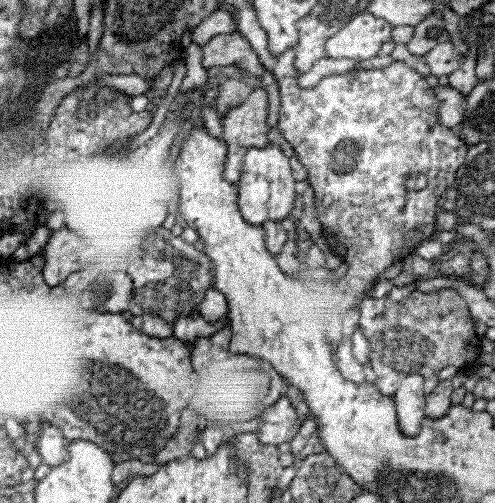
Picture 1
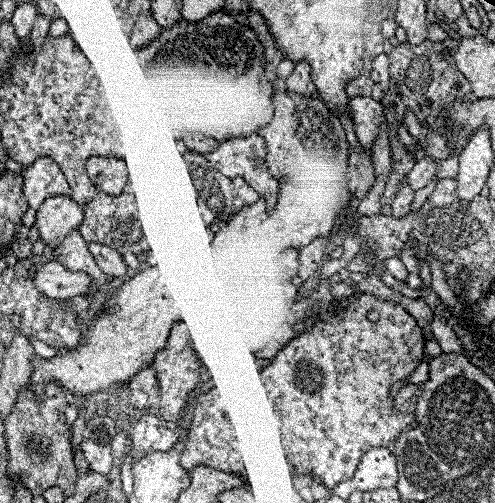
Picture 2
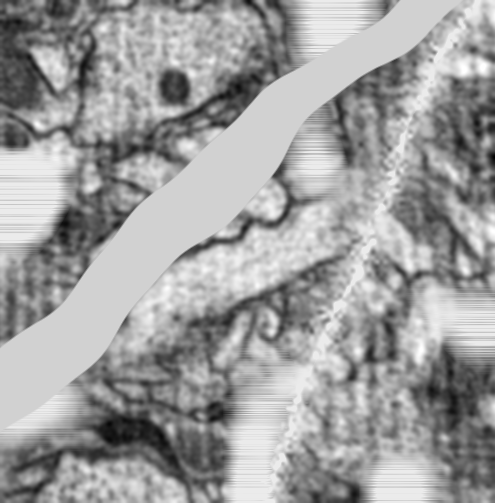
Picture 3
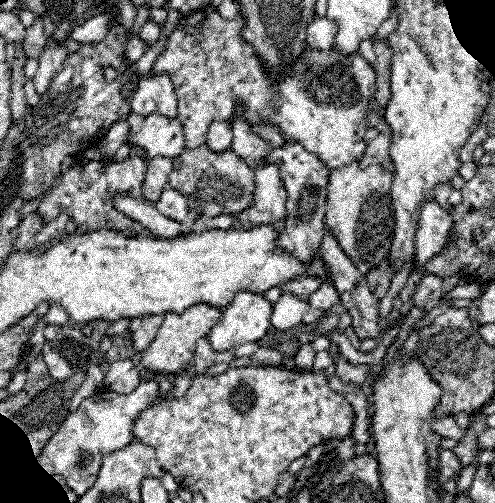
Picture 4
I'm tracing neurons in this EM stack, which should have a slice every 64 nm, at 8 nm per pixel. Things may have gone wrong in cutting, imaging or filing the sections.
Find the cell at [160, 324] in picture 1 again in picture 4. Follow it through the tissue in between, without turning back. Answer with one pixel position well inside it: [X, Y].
[270, 133]

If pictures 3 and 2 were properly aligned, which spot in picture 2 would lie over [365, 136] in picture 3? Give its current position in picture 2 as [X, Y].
[353, 223]

